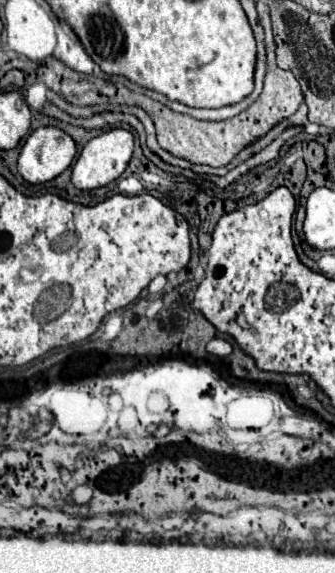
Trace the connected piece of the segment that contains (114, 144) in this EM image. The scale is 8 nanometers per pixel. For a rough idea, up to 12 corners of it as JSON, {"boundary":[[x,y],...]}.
{"boundary":[[109,129],[73,165],[77,189],[115,181],[133,155],[133,135]]}

